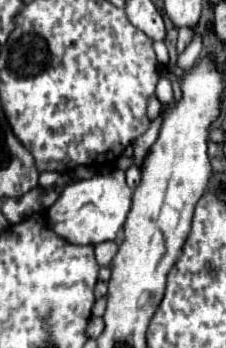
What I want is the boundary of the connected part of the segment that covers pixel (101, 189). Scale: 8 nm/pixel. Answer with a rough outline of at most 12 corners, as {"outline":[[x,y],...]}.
{"outline":[[122,169],[66,185],[48,225],[78,245],[114,241],[132,205]]}

